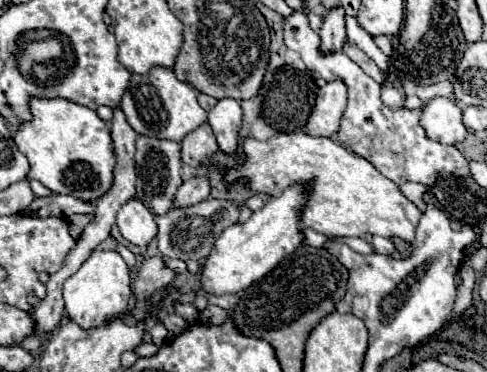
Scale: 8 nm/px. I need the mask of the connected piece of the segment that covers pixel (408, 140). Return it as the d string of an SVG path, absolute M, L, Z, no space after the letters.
M295 12L285 20L285 46L289 50L295 50L301 54L303 62L311 72L317 72L325 80L341 80L345 82L349 90L349 102L341 118L341 128L337 132L337 140L343 148L349 152L367 158L373 162L377 170L381 170L387 178L391 178L397 184L405 182L421 182L423 186L431 188L437 184L439 176L451 174L469 178L469 160L457 150L457 146L451 144L439 144L435 140L429 140L423 126L419 124L421 108L409 110L399 108L391 110L381 102L381 88L379 84L369 78L347 54L333 52L333 54L321 54L319 52L319 34L311 30L307 16L303 12Z

